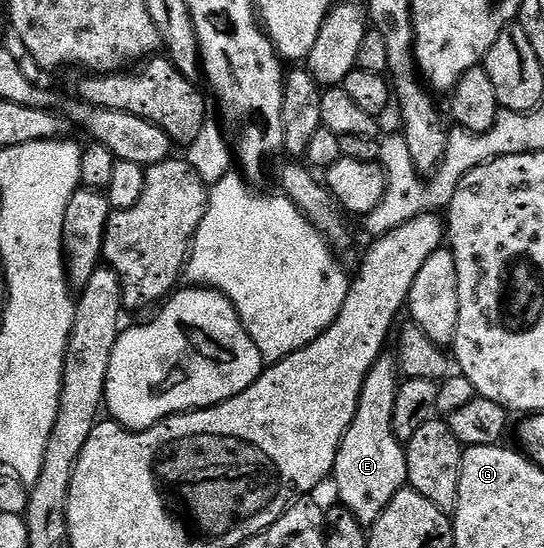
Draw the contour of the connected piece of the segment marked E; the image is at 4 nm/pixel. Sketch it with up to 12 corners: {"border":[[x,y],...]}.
{"border":[[379,357],[342,437],[332,482],[374,525],[408,485],[394,434],[400,374]]}

